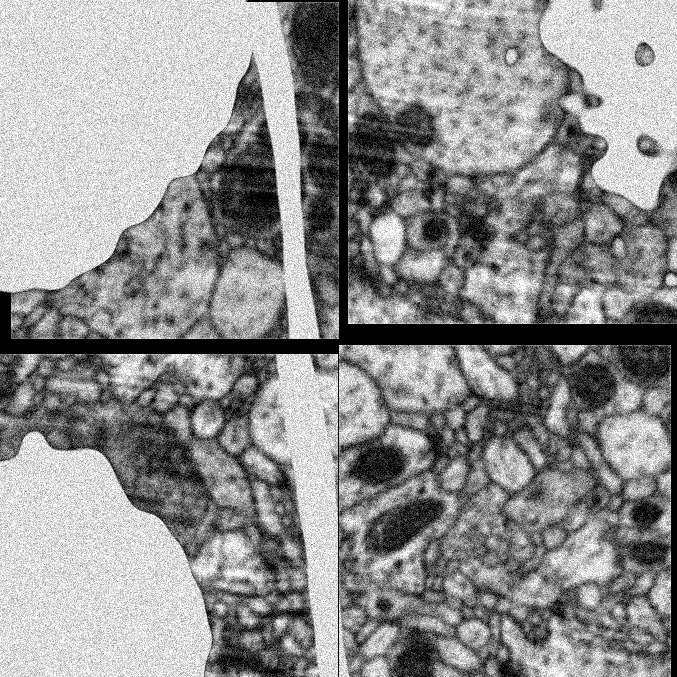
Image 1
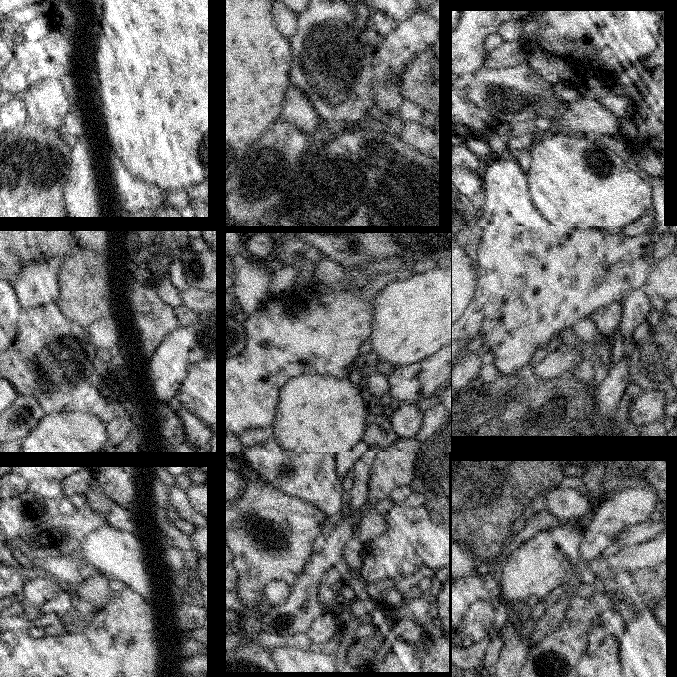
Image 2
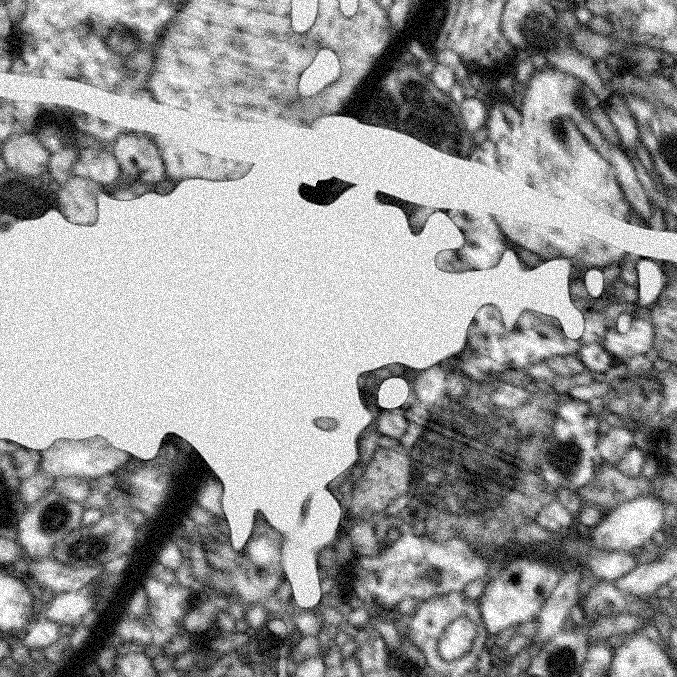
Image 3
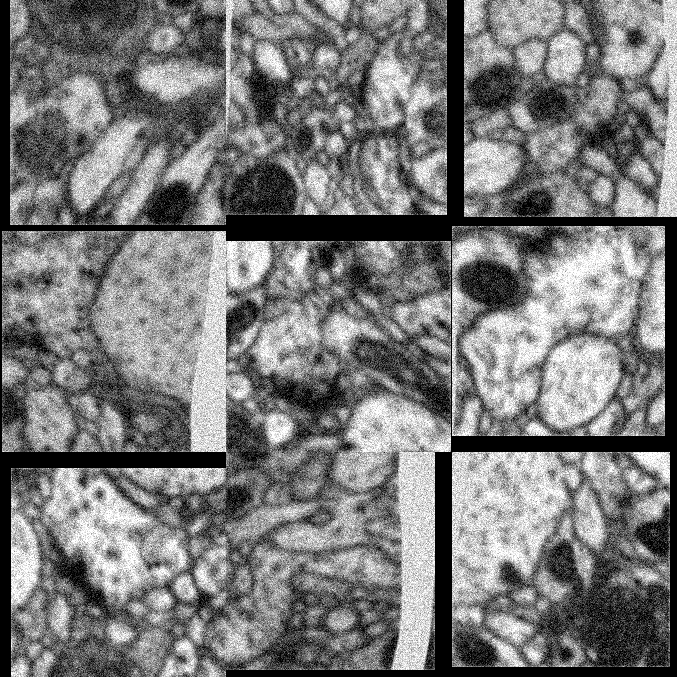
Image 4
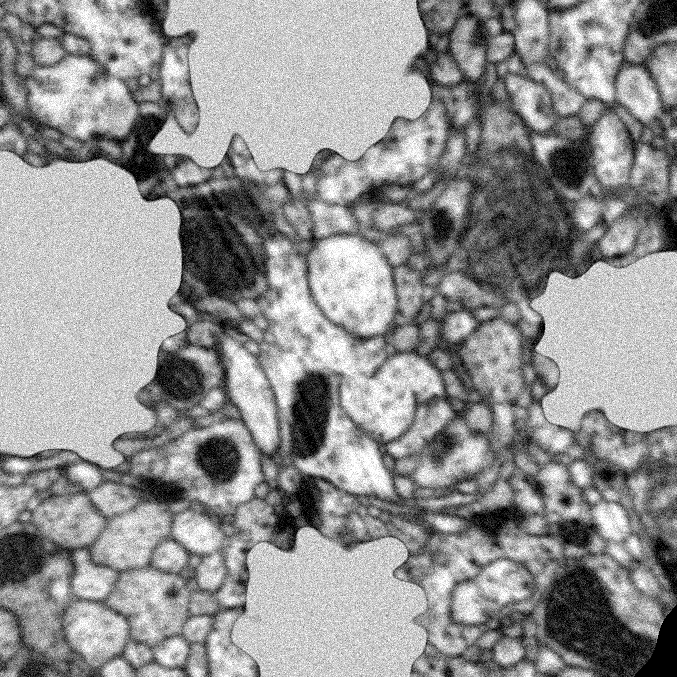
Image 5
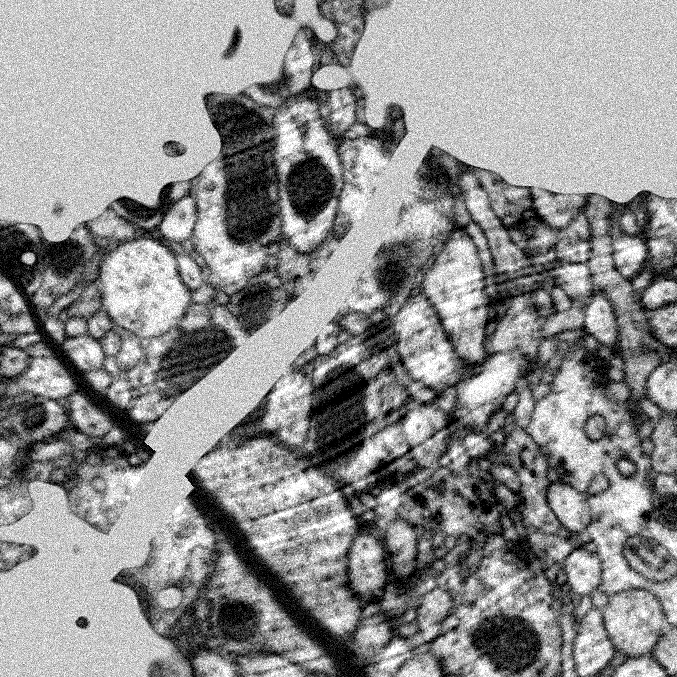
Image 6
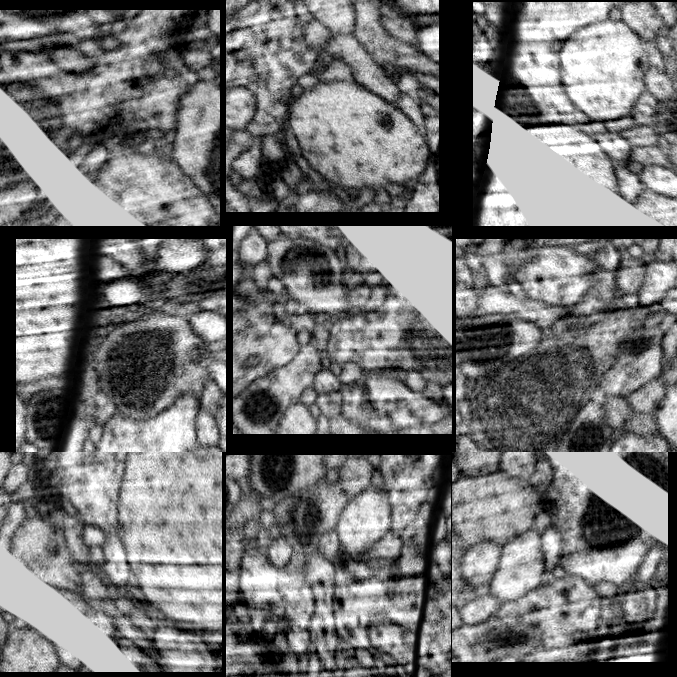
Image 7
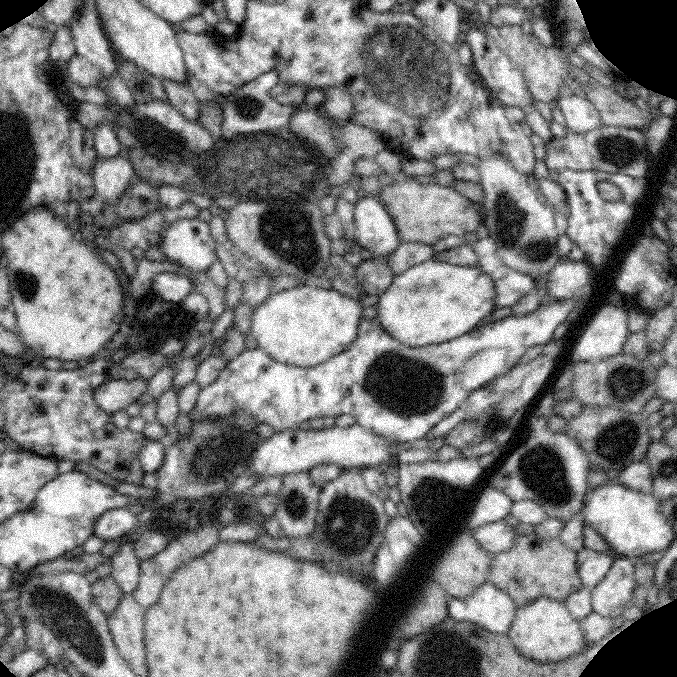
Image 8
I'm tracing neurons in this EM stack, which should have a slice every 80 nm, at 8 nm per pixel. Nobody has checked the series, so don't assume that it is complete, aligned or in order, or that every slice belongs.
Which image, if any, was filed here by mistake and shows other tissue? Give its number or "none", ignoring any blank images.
6

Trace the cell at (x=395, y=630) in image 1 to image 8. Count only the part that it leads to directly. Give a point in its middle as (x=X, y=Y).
(x=579, y=114)

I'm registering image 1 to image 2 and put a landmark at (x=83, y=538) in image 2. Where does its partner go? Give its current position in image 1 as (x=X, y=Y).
(x=605, y=544)

